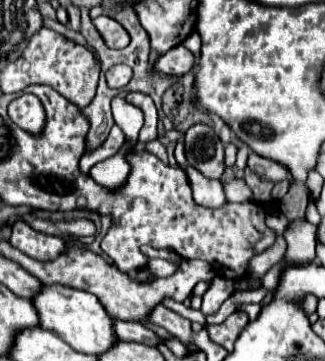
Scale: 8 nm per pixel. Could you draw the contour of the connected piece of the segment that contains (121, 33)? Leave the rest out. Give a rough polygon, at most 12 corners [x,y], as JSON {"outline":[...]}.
{"outline":[[109,16],[93,24],[109,48],[125,48],[131,40],[127,30]]}

